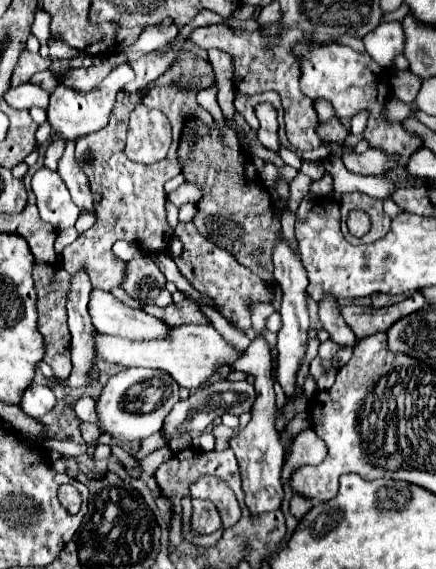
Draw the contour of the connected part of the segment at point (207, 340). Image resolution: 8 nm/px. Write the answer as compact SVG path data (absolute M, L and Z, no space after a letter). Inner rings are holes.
M180 325L170 329L166 337L152 339L152 341L132 341L132 339L96 333L94 351L96 351L96 357L106 363L164 371L180 387L186 387L186 389L202 387L206 379L218 371L220 365L230 365L230 361L234 361L240 355L224 337L216 333L212 325Z

